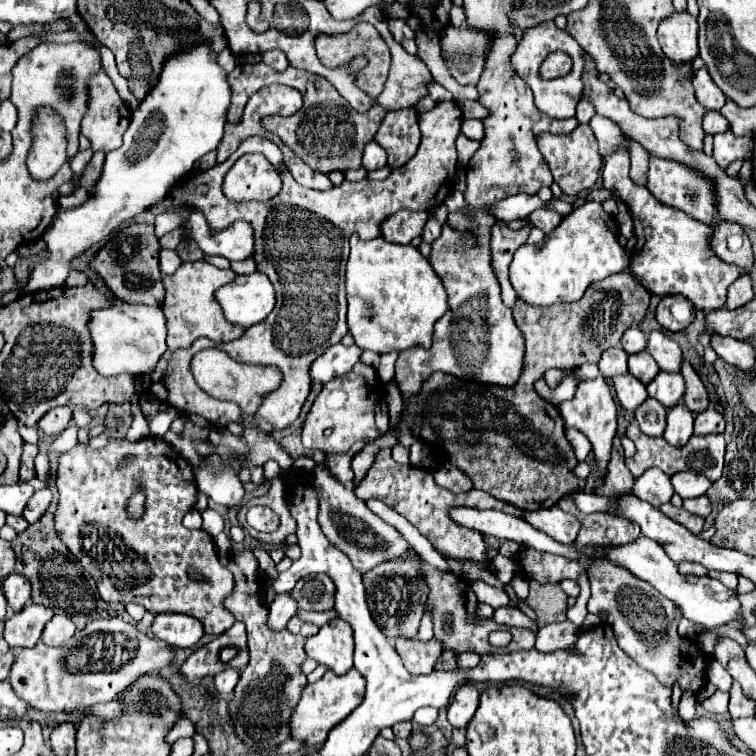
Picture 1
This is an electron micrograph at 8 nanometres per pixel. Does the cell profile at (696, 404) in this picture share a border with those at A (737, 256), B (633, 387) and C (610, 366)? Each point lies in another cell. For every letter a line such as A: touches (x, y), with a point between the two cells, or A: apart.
A: apart
B: apart
C: apart

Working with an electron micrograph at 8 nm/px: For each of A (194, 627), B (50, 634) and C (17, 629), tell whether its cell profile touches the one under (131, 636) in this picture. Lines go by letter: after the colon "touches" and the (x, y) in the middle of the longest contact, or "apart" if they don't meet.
A: touches (162, 643)
B: touches (58, 646)
C: touches (28, 647)

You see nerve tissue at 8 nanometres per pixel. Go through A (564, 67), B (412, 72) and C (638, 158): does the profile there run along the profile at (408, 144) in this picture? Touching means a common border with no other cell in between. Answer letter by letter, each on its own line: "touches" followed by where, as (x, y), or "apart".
A: apart
B: touches (400, 108)
C: apart

